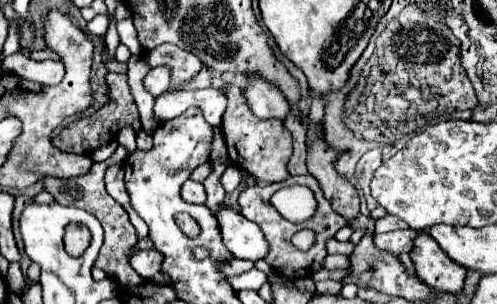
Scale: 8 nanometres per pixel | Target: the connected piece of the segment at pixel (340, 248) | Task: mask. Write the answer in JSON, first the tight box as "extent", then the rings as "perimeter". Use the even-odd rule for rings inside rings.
{"extent":[326,238,354,254],"perimeter":[[[334,238],[328,240],[326,248],[328,248],[328,254],[348,254],[354,250],[354,246],[350,242],[336,242]]]}

